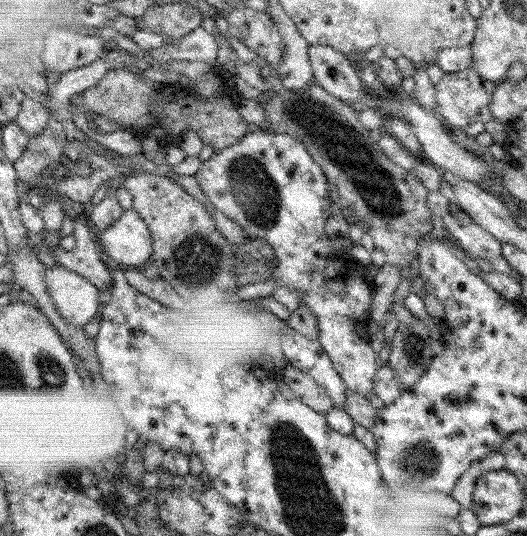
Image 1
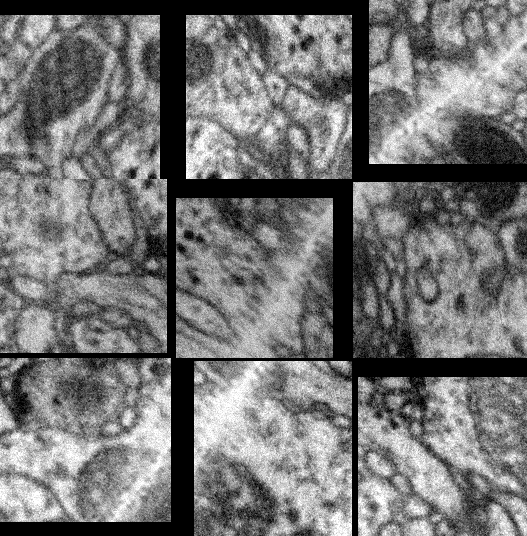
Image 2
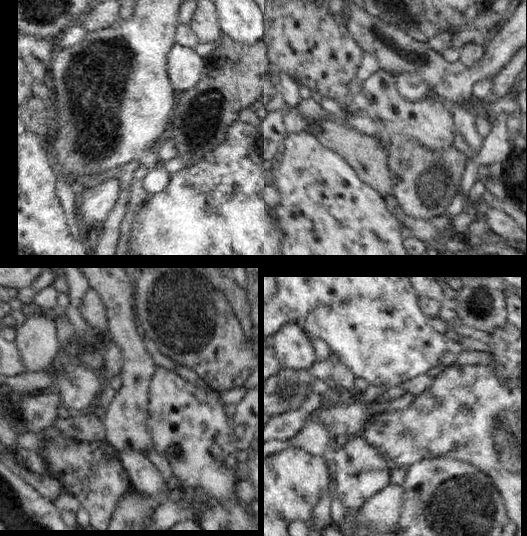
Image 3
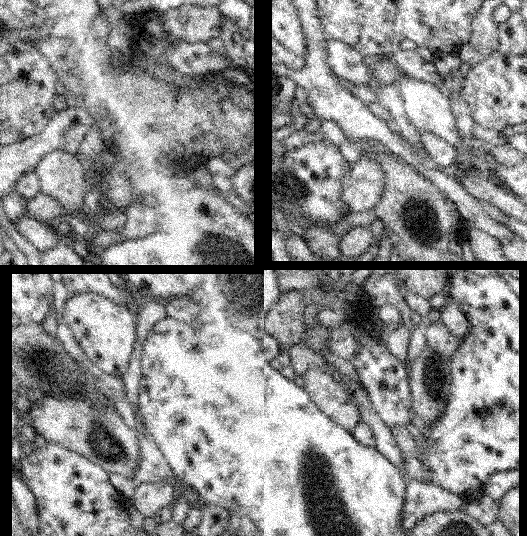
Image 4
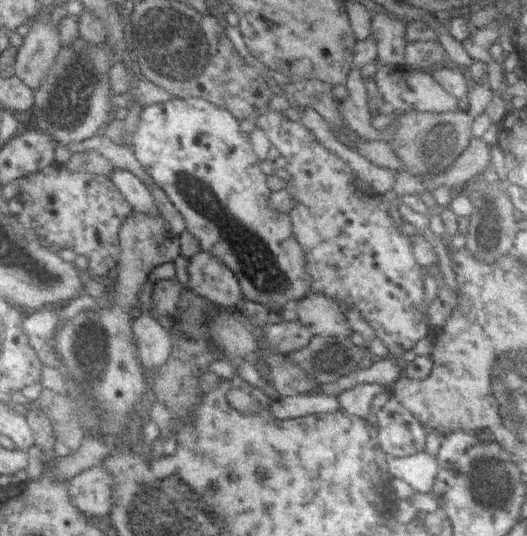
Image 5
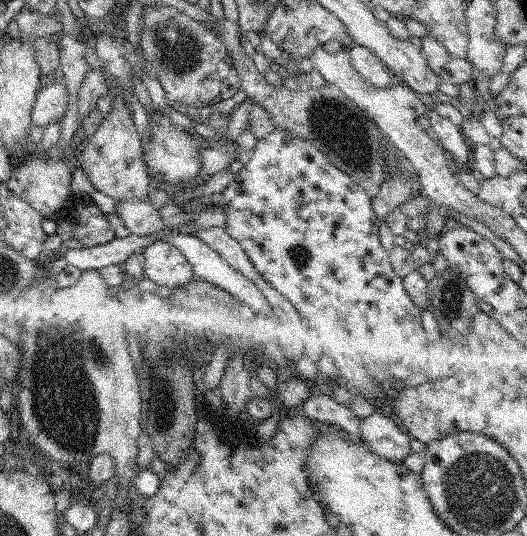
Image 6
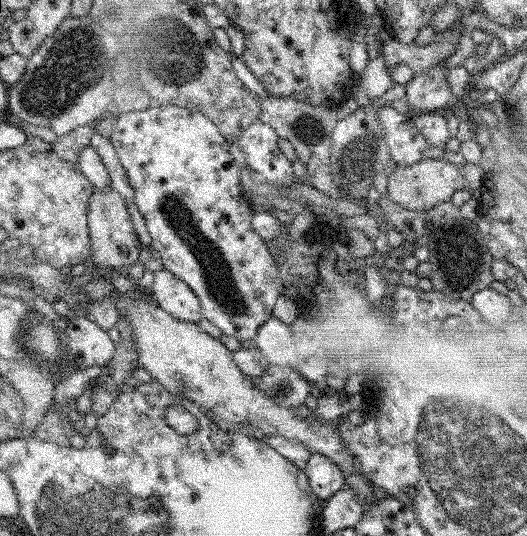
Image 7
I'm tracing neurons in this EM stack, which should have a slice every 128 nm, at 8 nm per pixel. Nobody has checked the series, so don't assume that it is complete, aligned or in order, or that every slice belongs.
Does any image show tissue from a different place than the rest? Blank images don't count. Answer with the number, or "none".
none

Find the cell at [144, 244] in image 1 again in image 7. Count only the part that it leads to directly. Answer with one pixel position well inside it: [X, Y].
[172, 294]

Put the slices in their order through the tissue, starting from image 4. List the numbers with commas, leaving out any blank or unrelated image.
4, 1, 6, 3, 5, 7, 2

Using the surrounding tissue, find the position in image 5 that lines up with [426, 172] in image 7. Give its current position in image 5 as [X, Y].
[447, 119]

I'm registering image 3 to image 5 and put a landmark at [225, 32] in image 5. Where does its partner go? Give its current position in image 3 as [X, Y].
[234, 298]

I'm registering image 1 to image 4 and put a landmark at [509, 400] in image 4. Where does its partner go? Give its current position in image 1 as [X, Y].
[485, 394]

